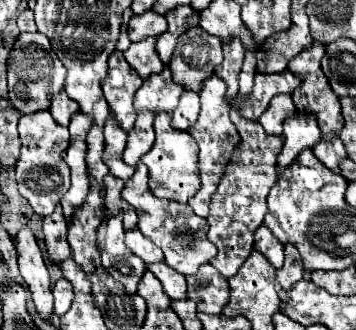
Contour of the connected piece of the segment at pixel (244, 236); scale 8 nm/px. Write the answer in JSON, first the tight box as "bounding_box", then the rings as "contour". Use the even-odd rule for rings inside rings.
{"bounding_box":[207,52,283,278],"contour":[[[247,52],[243,68],[239,72],[239,94],[231,102],[231,112],[229,112],[231,122],[235,124],[241,136],[241,144],[233,160],[229,162],[229,168],[225,170],[225,176],[221,178],[217,192],[211,196],[211,202],[209,202],[211,212],[207,216],[209,240],[219,248],[211,264],[225,278],[231,278],[253,250],[253,234],[263,224],[263,216],[267,212],[265,200],[277,180],[277,172],[275,172],[277,152],[281,152],[281,140],[283,140],[281,136],[269,136],[257,120],[249,120],[241,114],[243,104],[249,98],[249,92],[253,88],[253,76],[255,76],[255,52]]]}

